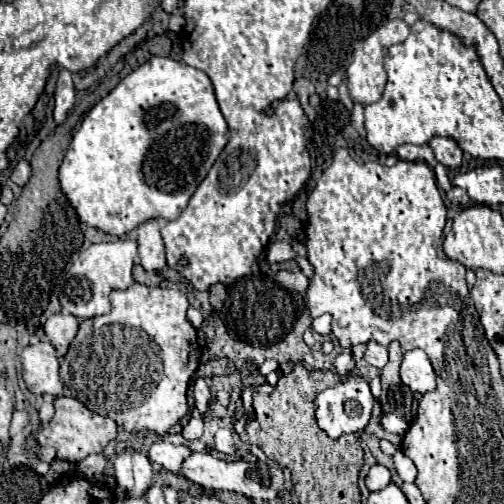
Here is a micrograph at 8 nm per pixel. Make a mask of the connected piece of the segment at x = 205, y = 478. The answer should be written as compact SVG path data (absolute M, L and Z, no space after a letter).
M192 452L180 466L180 474L204 488L210 490L230 490L236 494L244 494L246 498L260 498L260 500L272 500L282 490L284 474L280 466L274 466L274 472L266 464L248 464L248 462L228 462L220 460L206 452Z

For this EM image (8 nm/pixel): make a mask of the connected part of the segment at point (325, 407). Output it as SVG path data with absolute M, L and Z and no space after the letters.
M348 376L344 382L338 382L332 388L322 390L316 396L316 420L318 426L330 436L330 438L340 438L342 434L356 434L362 432L370 420L372 406L374 406L374 396L370 392L370 386L364 378L360 376Z

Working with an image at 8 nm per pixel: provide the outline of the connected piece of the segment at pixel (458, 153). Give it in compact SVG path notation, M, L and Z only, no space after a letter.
M436 136L432 138L430 142L430 148L434 150L436 154L436 160L440 164L444 164L446 168L458 168L464 160L464 152L462 148L452 140L452 138L442 138L442 136Z

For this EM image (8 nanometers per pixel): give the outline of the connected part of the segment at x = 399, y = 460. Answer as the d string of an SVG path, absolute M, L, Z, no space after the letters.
M398 450L398 452L394 454L394 466L396 466L398 476L400 476L404 482L414 482L414 478L416 478L416 466L412 464L412 460L410 460L402 450Z

